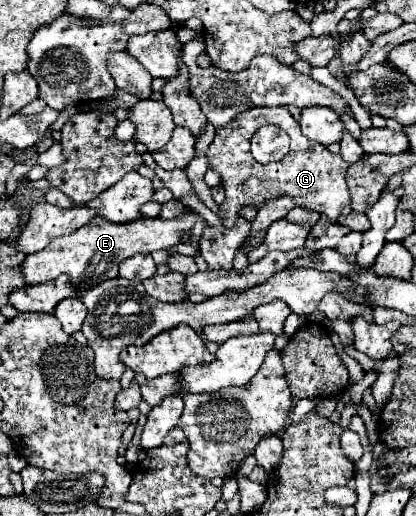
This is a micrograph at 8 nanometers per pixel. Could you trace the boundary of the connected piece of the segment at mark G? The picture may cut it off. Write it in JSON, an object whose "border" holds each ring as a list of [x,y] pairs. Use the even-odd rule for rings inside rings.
{"border":[[[252,107],[236,115],[228,125],[216,129],[216,137],[208,147],[206,155],[208,155],[210,169],[218,171],[222,187],[226,191],[226,199],[220,205],[220,213],[224,213],[222,223],[226,227],[232,227],[236,223],[236,219],[240,217],[240,209],[244,205],[260,207],[264,201],[272,197],[280,197],[284,193],[288,193],[294,199],[294,203],[300,205],[302,209],[310,209],[320,215],[326,215],[332,223],[336,223],[340,215],[346,215],[348,211],[352,211],[350,193],[346,187],[348,163],[344,163],[340,155],[330,153],[324,145],[318,145],[316,141],[310,141],[308,137],[304,137],[300,131],[300,125],[296,123],[296,119],[290,115],[286,107],[274,107],[274,109]],[[268,123],[284,129],[292,139],[292,147],[282,161],[260,165],[250,153],[250,139],[260,127]]]}

